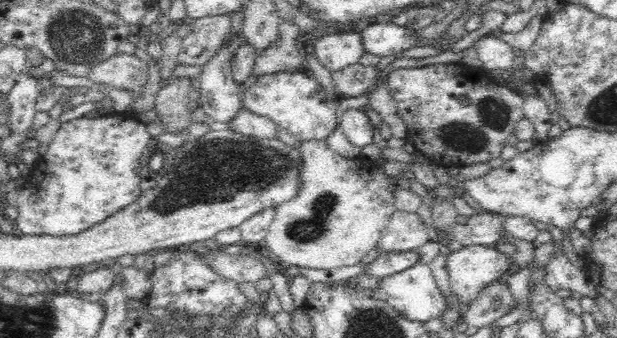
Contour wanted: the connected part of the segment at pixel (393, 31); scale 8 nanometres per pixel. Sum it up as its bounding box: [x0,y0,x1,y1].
[360,18,421,58]

